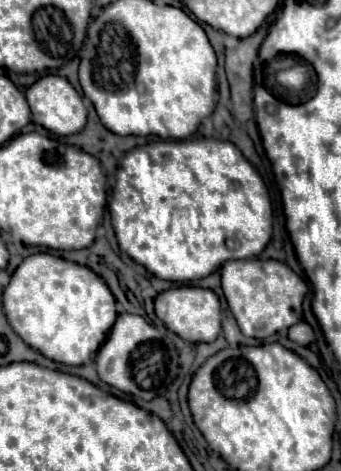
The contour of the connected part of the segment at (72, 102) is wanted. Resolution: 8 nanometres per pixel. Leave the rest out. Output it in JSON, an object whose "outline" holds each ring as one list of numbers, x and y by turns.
{"outline":[[46,75,42,79,38,79,28,91,26,91,26,101,32,109,32,121,42,125,44,129,48,129,54,135,60,137,68,137,74,133,80,133,86,125,86,109,84,103,80,99,80,95,76,93,76,89,58,75]]}

